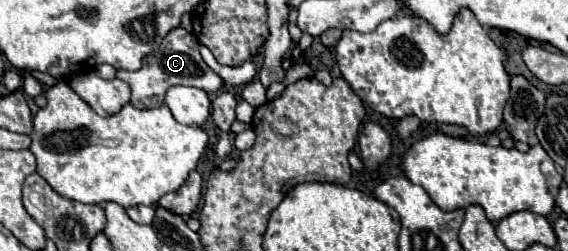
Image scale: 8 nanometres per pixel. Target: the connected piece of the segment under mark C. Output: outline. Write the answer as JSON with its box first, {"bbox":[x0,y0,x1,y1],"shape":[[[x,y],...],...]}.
{"bbox":[116,26,222,108],"shape":[[[178,26],[174,30],[170,30],[164,40],[160,42],[158,50],[148,54],[142,60],[142,68],[128,72],[128,70],[118,70],[116,72],[118,78],[122,78],[124,82],[130,84],[132,88],[132,98],[130,104],[136,108],[154,108],[160,106],[164,102],[164,94],[170,86],[182,84],[182,86],[196,86],[206,90],[208,94],[214,94],[222,88],[222,80],[218,74],[214,74],[202,60],[200,52],[198,52],[198,40],[184,28]]]}

